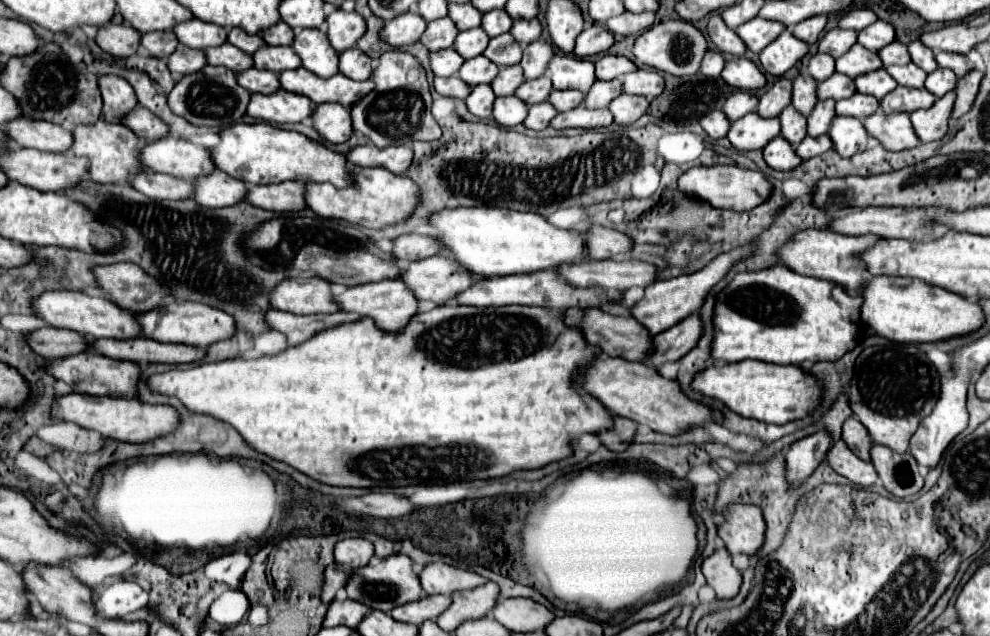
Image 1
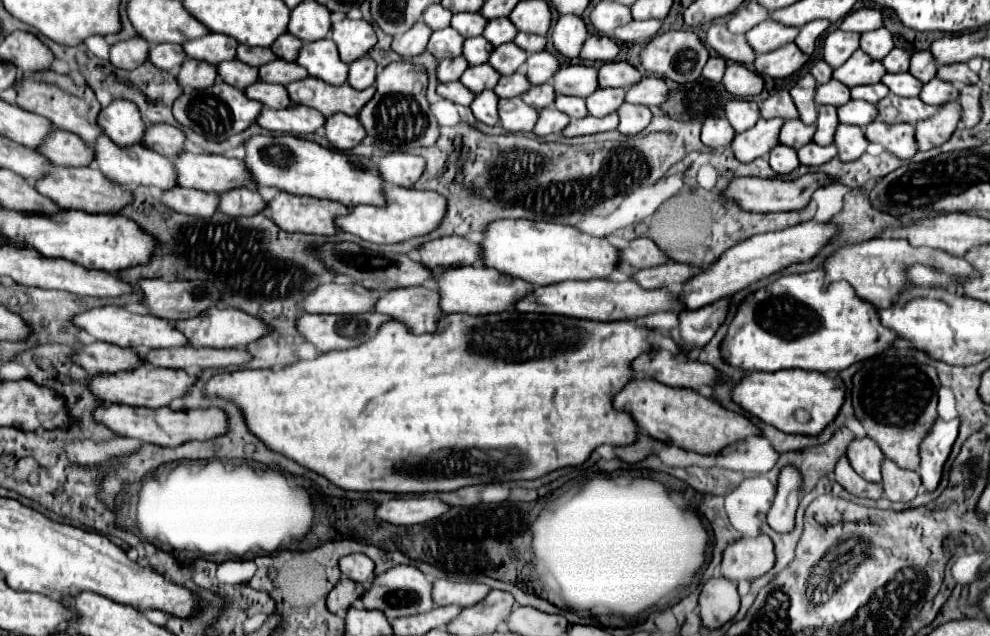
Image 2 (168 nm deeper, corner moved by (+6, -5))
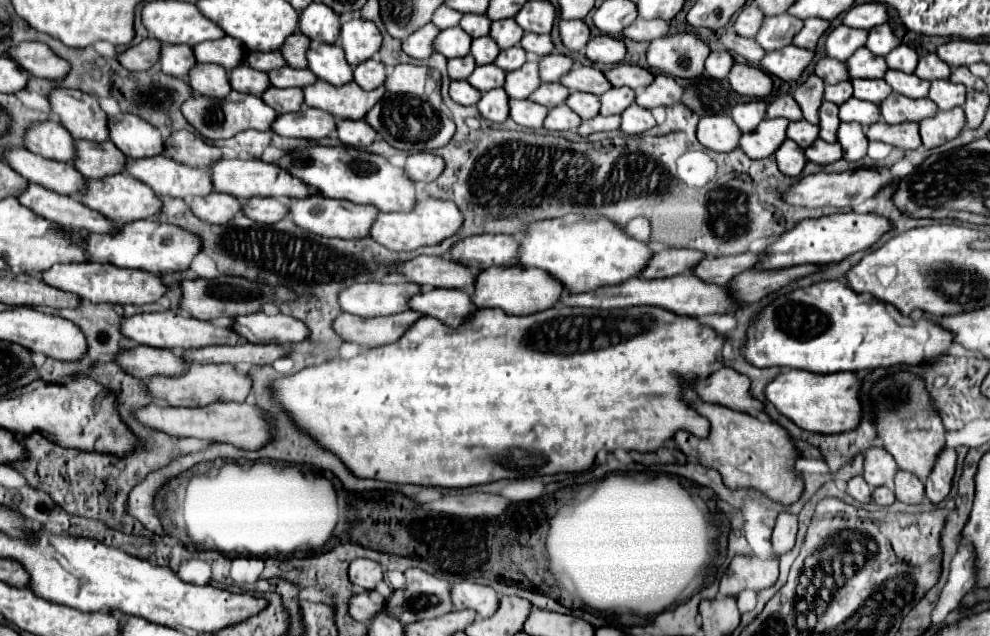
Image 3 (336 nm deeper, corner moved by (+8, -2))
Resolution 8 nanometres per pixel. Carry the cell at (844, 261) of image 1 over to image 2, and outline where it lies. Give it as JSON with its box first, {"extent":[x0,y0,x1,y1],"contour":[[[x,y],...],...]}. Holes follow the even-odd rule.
{"extent":[820,237,972,307],"contour":[[[876,237],[862,243],[840,247],[836,253],[822,261],[820,269],[824,271],[826,283],[848,281],[860,299],[872,303],[874,307],[888,307],[888,303],[892,303],[892,299],[906,287],[906,267],[918,261],[932,263],[932,267],[940,267],[942,271],[948,271],[948,275],[968,275],[968,271],[972,269],[960,257],[948,255],[944,251],[934,251],[930,247],[912,247],[906,239],[894,237]]]}

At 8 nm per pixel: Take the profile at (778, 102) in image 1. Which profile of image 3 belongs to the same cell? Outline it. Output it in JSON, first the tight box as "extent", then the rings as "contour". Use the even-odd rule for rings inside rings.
{"extent":[768,96,802,122],"contour":[[[780,96],[768,106],[768,118],[786,118],[790,122],[802,120],[802,112],[792,96]]]}

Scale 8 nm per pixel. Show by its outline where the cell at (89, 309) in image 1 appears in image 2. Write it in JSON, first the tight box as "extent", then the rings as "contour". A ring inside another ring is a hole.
{"extent":[70,307,188,351],"contour":[[[94,307],[84,313],[78,313],[70,319],[72,325],[88,331],[96,341],[106,341],[118,347],[132,347],[136,351],[150,351],[162,347],[182,347],[188,345],[186,337],[166,319],[158,319],[152,315],[138,315],[130,313],[122,307]]]}

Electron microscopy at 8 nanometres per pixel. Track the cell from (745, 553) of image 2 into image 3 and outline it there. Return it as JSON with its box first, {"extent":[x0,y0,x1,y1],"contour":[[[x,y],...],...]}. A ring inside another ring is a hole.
{"extent":[720,556,778,596],"contour":[[[736,556],[720,580],[720,596],[738,596],[742,590],[762,592],[778,580],[778,560]]]}

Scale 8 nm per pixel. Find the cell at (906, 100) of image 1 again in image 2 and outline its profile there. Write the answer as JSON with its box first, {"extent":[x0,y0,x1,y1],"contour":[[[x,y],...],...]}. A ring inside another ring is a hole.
{"extent":[876,93,938,125],"contour":[[[894,93],[884,97],[876,107],[878,107],[880,121],[884,121],[884,123],[910,123],[910,125],[914,125],[922,119],[928,119],[928,117],[936,115],[936,111],[938,111],[938,107],[926,105],[918,97],[906,99],[906,97],[898,97]]]}

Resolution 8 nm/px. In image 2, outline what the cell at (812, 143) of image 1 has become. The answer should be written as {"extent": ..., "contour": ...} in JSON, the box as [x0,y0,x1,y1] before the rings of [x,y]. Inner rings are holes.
{"extent":[798,141,836,167],"contour":[[[810,141],[808,145],[800,147],[798,149],[798,159],[802,165],[808,165],[808,167],[816,167],[816,165],[822,165],[826,163],[828,159],[834,159],[836,157],[836,145],[816,145],[814,141]]]}

